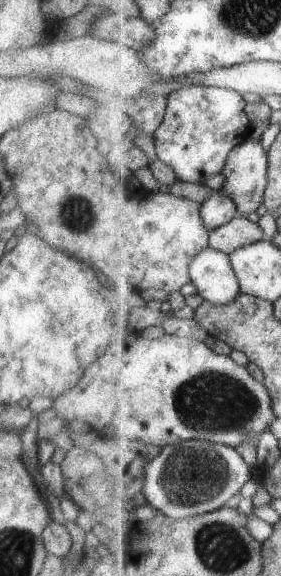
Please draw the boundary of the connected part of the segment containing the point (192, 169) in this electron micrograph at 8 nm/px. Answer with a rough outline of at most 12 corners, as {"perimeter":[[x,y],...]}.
{"perimeter":[[239,91],[171,93],[152,154],[204,184],[252,131]]}

